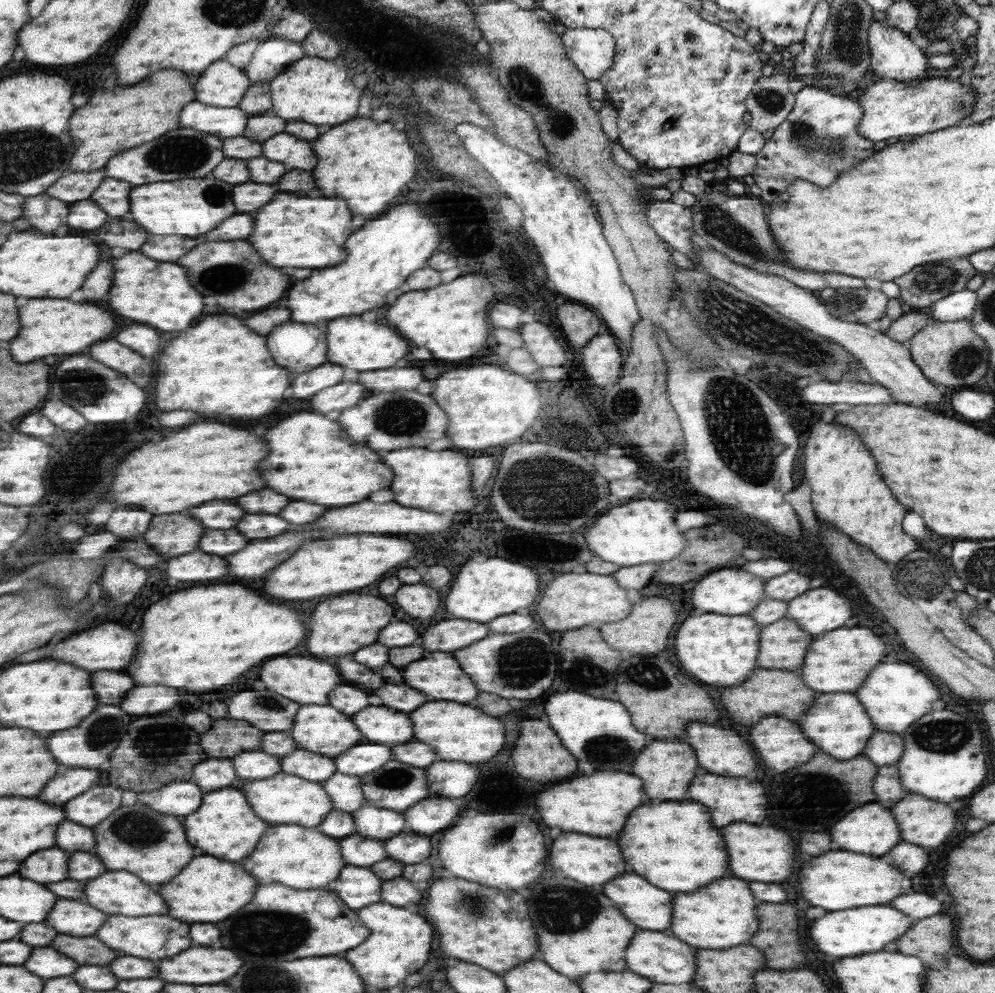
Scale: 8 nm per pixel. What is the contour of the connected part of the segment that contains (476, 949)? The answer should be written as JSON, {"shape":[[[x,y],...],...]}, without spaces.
{"shape":[[[462,878],[436,880],[432,885],[427,886],[430,888],[424,900],[424,908],[426,908],[428,920],[432,920],[436,932],[440,933],[440,944],[442,944],[440,948],[444,950],[444,954],[458,958],[458,961],[478,964],[482,968],[499,974],[512,971],[518,965],[534,958],[534,954],[538,954],[536,928],[528,916],[528,904],[520,894],[500,892],[496,888],[486,888],[482,884],[474,884]]]}

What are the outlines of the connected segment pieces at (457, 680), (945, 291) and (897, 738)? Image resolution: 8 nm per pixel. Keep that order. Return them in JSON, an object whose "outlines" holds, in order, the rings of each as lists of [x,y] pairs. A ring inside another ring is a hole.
{"outlines":[[[[432,652],[430,656],[412,662],[404,670],[404,682],[420,692],[428,692],[434,700],[471,703],[481,694],[480,688],[460,668],[458,660],[446,652]]],[[[958,258],[958,260],[940,260],[940,262],[916,266],[908,274],[904,274],[904,276],[893,281],[900,287],[901,293],[898,298],[906,305],[907,309],[924,310],[924,308],[930,307],[937,300],[953,292],[966,289],[969,280],[977,273],[968,259]]],[[[876,730],[863,752],[876,766],[896,765],[904,754],[901,734]]]]}

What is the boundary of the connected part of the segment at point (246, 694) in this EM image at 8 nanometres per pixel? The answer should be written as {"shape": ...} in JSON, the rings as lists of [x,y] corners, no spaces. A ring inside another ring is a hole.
{"shape":[[[244,690],[234,694],[228,702],[230,717],[236,720],[248,720],[248,724],[256,724],[256,728],[262,728],[265,733],[290,730],[298,708],[300,704],[274,692],[270,692],[270,706],[268,706],[266,690]]]}

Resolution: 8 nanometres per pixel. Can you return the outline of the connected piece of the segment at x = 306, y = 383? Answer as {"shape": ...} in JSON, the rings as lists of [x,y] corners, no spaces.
{"shape":[[[322,364],[308,372],[296,374],[296,388],[292,388],[294,398],[310,398],[323,388],[336,386],[344,380],[344,368],[338,364]]]}

